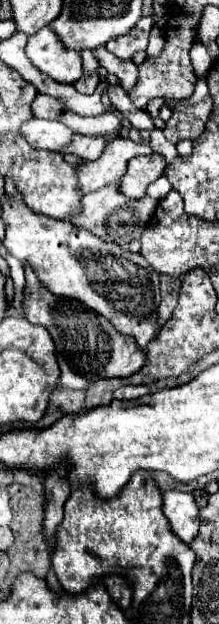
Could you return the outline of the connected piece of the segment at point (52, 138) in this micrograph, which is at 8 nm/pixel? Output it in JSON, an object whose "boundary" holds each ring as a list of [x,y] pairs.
{"boundary":[[[31,118],[21,126],[21,132],[31,146],[51,152],[61,152],[73,140],[73,132],[65,124],[53,120]]]}

